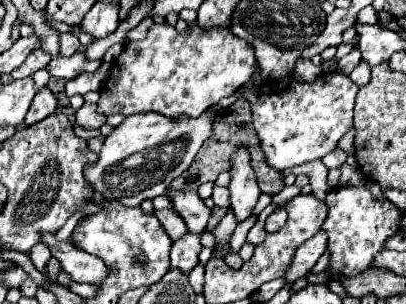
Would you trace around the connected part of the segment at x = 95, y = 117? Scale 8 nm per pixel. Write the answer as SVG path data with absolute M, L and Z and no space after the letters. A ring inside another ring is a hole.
M85 103L77 113L75 113L75 121L77 125L81 125L83 129L99 129L107 117L97 113L97 105L95 103Z

